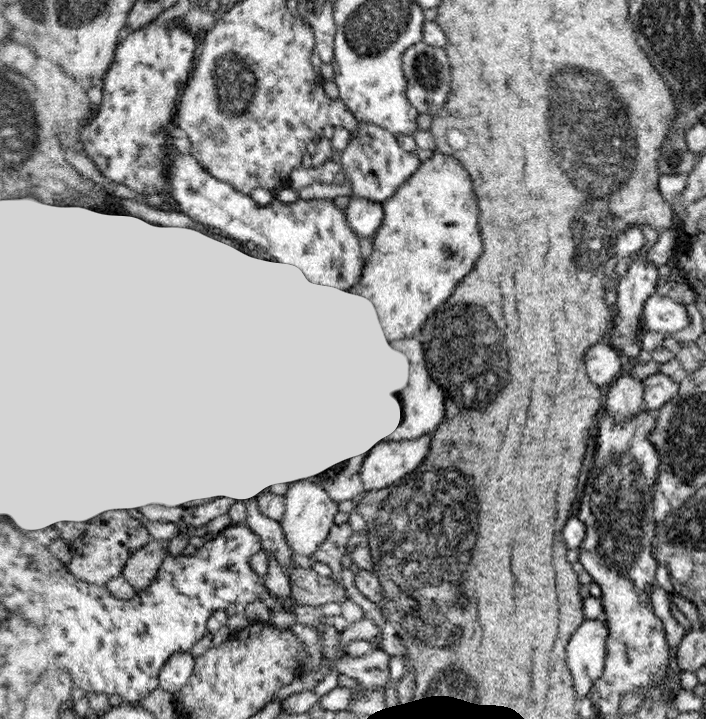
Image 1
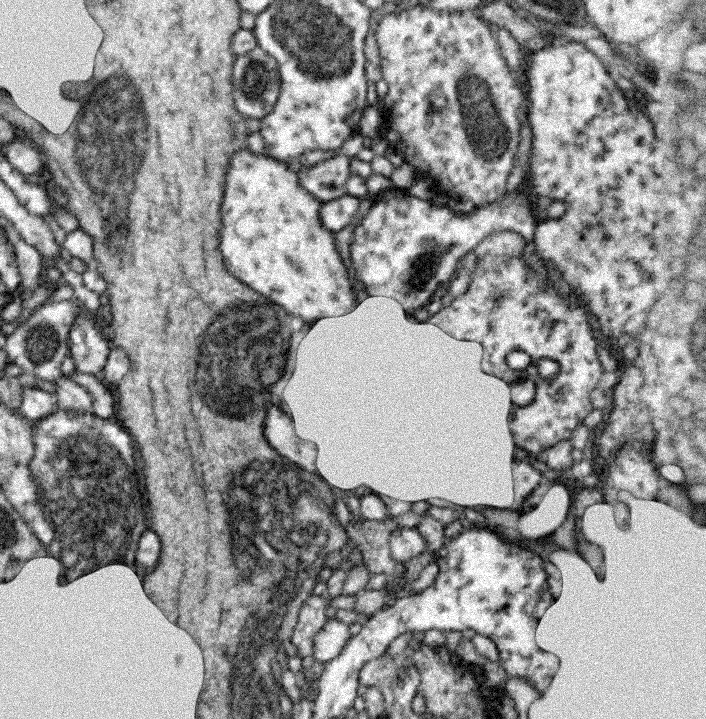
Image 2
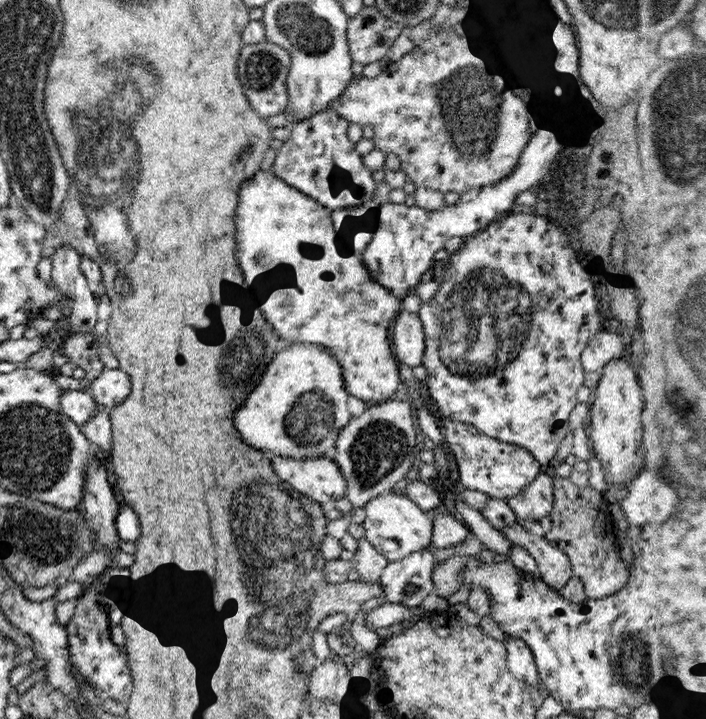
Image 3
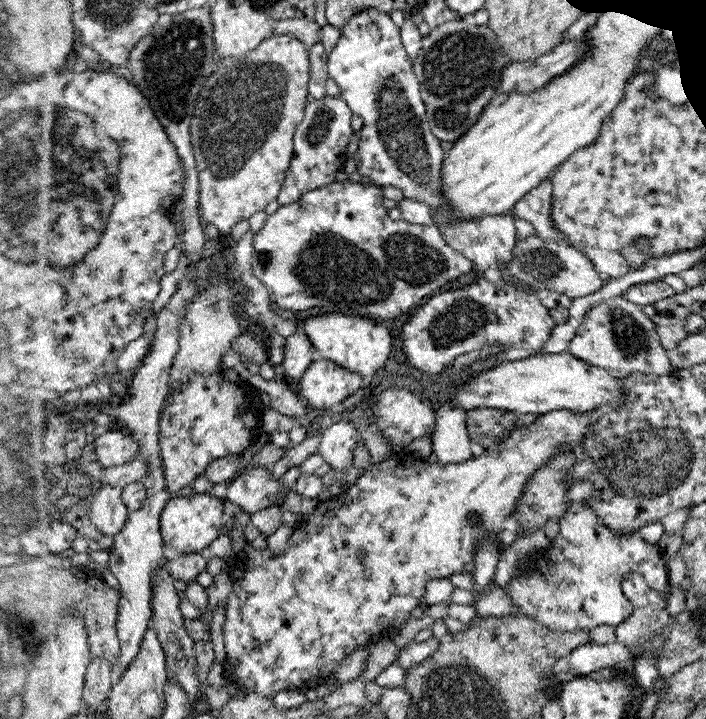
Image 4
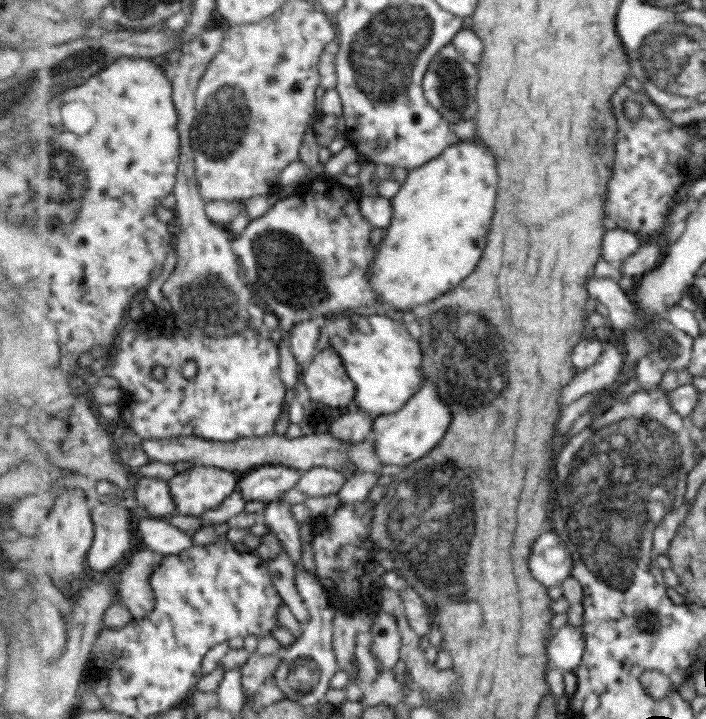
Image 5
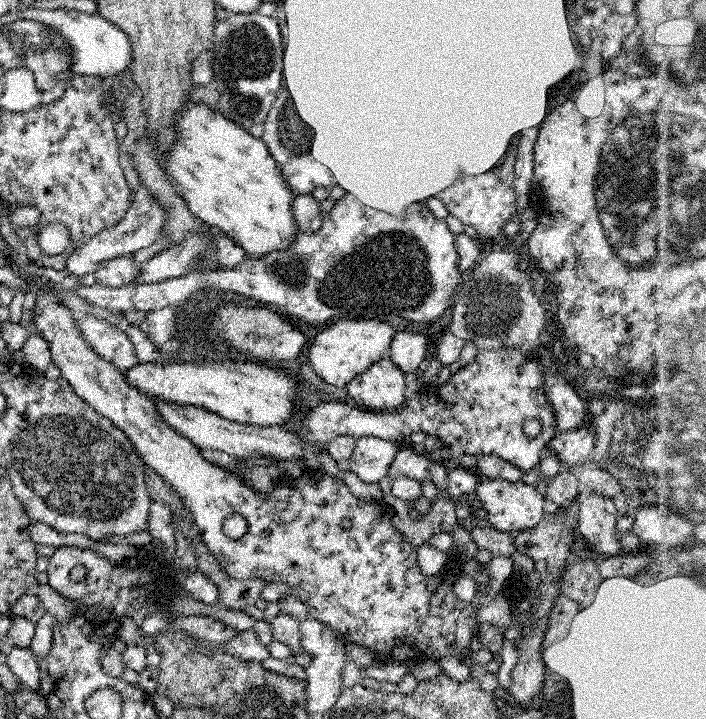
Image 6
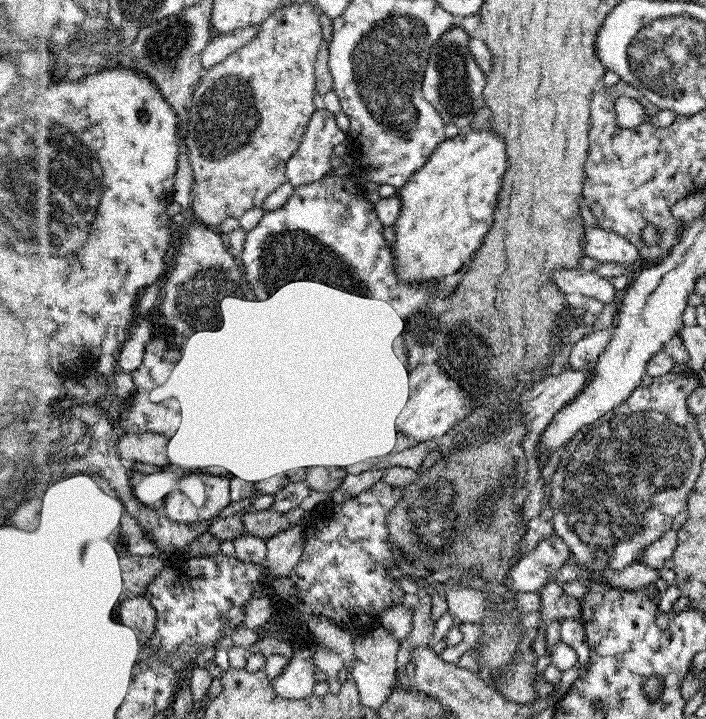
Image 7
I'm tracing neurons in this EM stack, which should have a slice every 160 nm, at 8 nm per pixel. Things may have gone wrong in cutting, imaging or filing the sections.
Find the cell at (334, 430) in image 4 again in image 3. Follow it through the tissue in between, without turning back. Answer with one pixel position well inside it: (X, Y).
(396, 527)

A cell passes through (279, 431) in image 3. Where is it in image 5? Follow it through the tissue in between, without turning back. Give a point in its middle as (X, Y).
(381, 358)

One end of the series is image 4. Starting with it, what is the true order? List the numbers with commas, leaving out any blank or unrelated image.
4, 6, 7, 5, 2, 1, 3

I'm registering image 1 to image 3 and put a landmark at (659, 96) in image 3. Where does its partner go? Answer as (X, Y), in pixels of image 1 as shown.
(36, 100)

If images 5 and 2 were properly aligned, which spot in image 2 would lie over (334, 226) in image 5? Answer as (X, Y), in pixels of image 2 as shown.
(371, 226)

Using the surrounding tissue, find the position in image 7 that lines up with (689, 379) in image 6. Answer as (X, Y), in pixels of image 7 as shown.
(16, 379)

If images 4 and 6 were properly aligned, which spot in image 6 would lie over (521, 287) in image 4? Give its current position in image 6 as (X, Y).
(181, 289)

